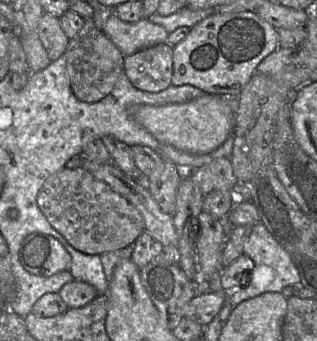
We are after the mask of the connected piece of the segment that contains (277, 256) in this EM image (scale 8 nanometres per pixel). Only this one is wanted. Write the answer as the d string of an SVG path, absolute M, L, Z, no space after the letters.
M259 222L252 226L252 232L244 244L244 254L253 261L254 267L245 286L226 292L227 301L232 310L241 302L259 296L266 292L281 292L290 285L300 282L299 272L290 255L275 240L266 227Z

